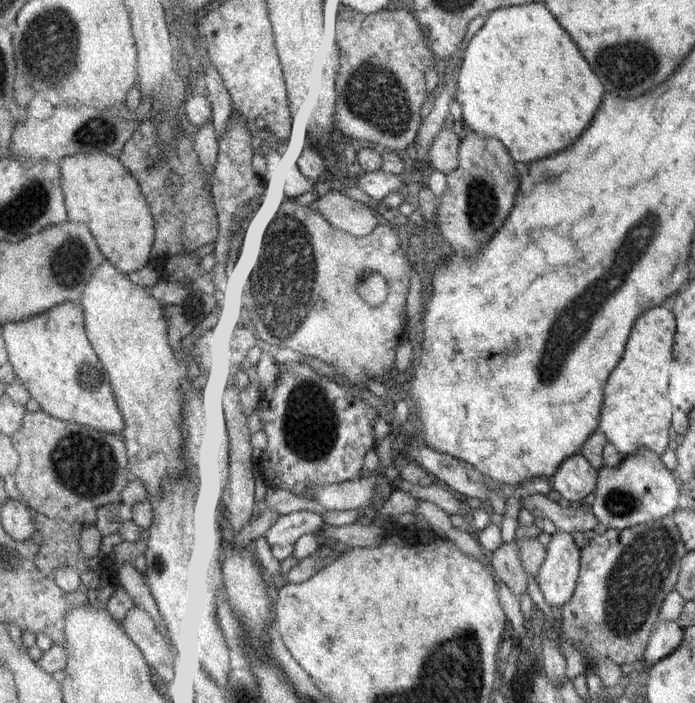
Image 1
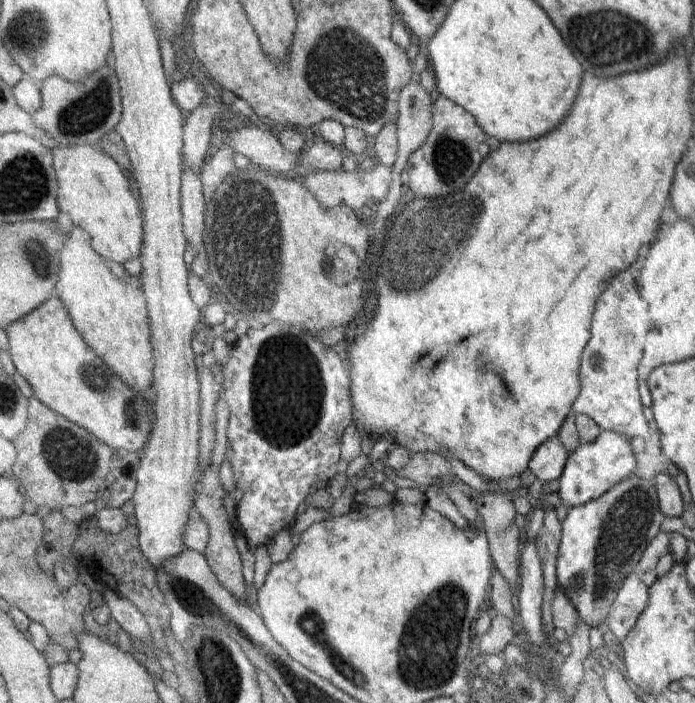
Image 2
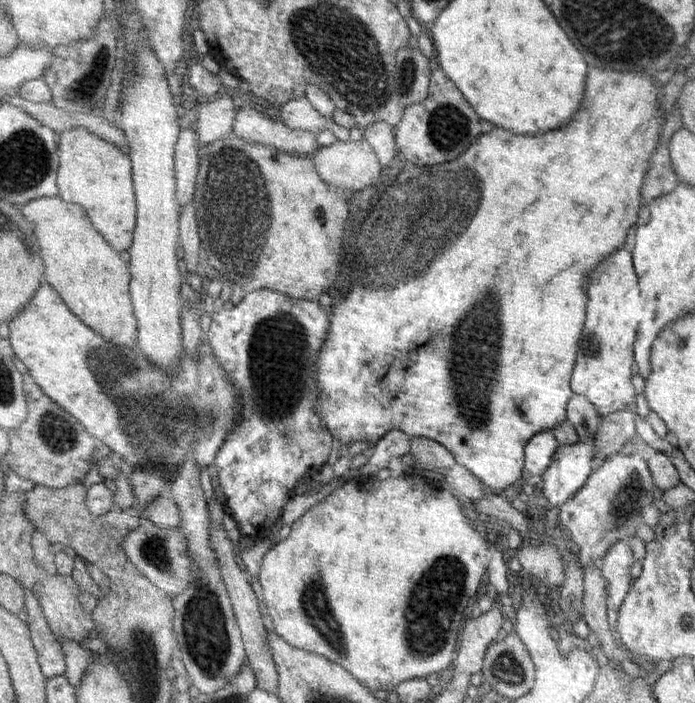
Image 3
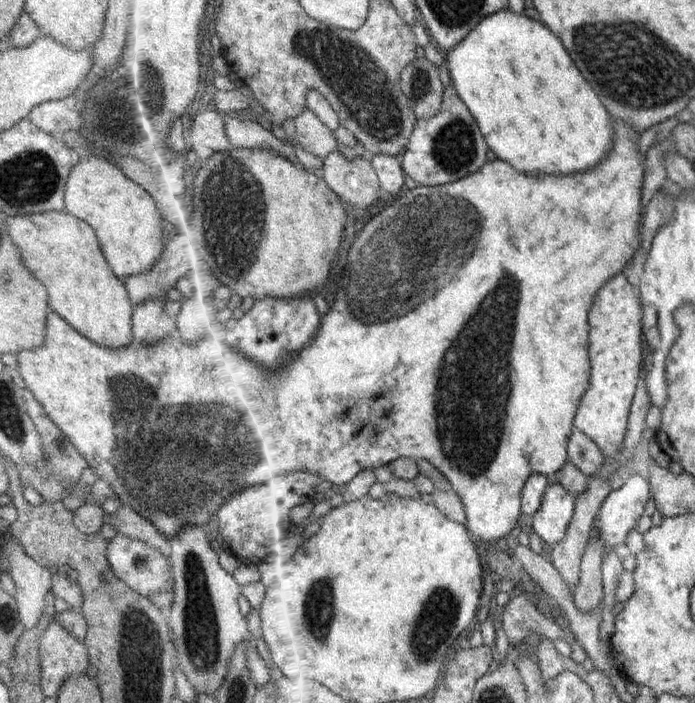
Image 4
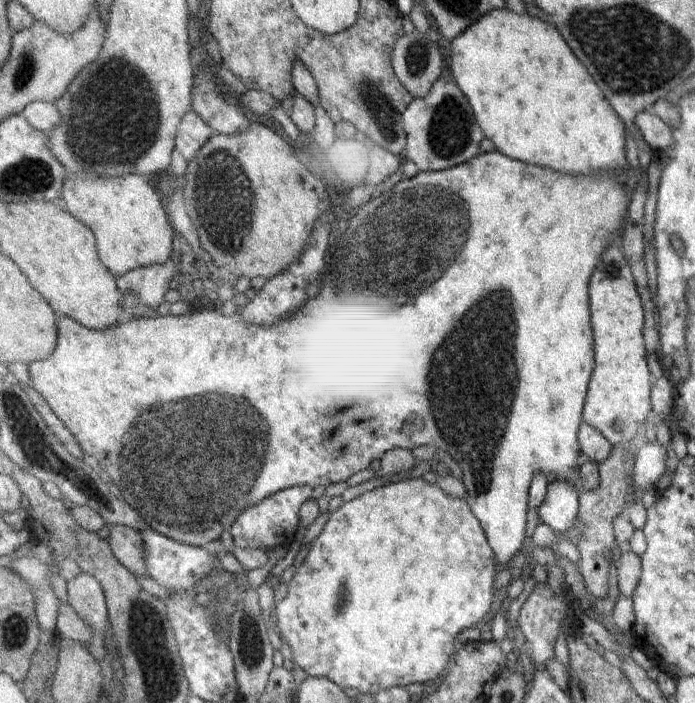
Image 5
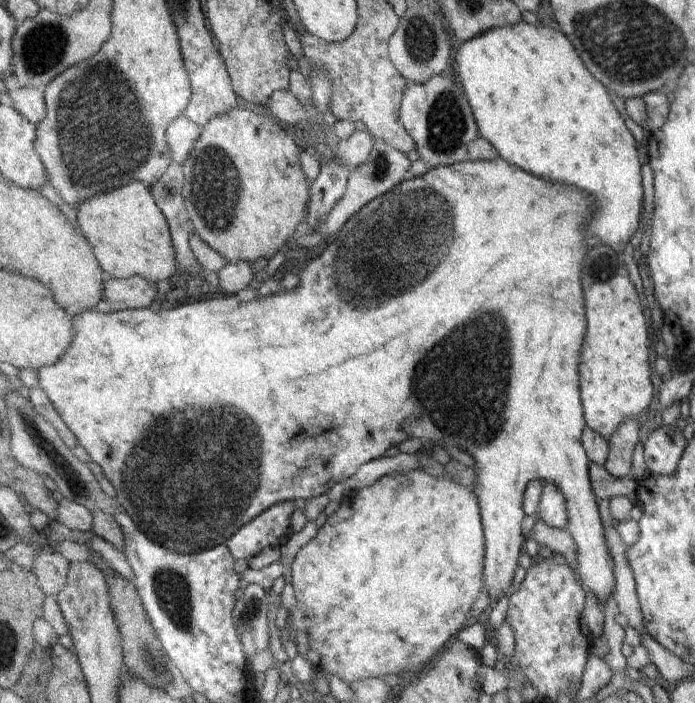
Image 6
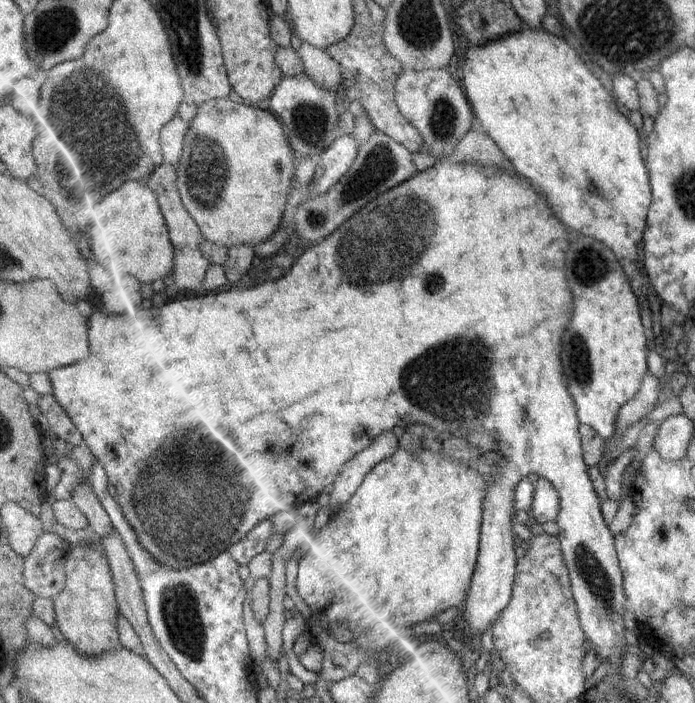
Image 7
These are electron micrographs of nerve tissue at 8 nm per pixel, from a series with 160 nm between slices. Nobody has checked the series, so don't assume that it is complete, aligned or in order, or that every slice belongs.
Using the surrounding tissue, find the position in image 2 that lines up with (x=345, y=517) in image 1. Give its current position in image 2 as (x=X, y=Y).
(x=322, y=496)

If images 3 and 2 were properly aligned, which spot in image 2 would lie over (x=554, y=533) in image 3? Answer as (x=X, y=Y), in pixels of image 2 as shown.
(x=562, y=550)

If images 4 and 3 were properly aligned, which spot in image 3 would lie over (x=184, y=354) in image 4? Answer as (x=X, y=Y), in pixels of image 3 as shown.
(x=181, y=329)

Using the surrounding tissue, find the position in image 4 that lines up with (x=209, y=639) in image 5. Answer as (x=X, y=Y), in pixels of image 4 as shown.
(x=194, y=645)

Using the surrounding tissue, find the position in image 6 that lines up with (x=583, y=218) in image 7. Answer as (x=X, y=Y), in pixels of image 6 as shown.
(x=585, y=221)

